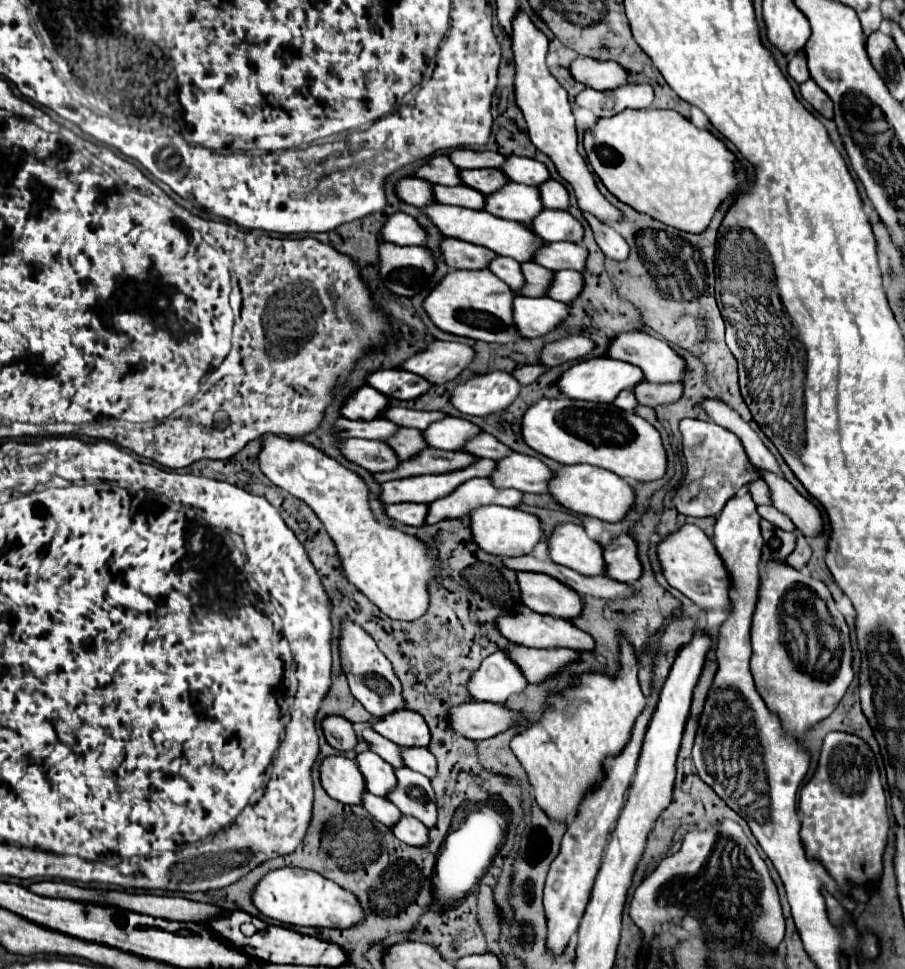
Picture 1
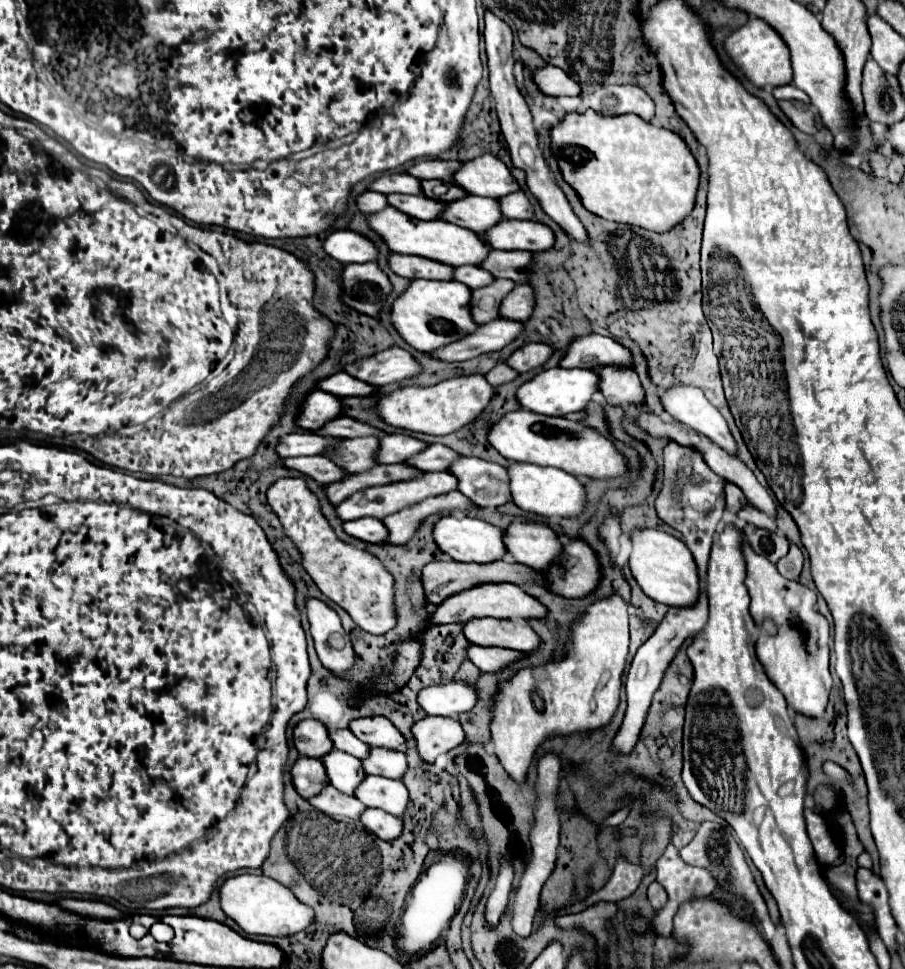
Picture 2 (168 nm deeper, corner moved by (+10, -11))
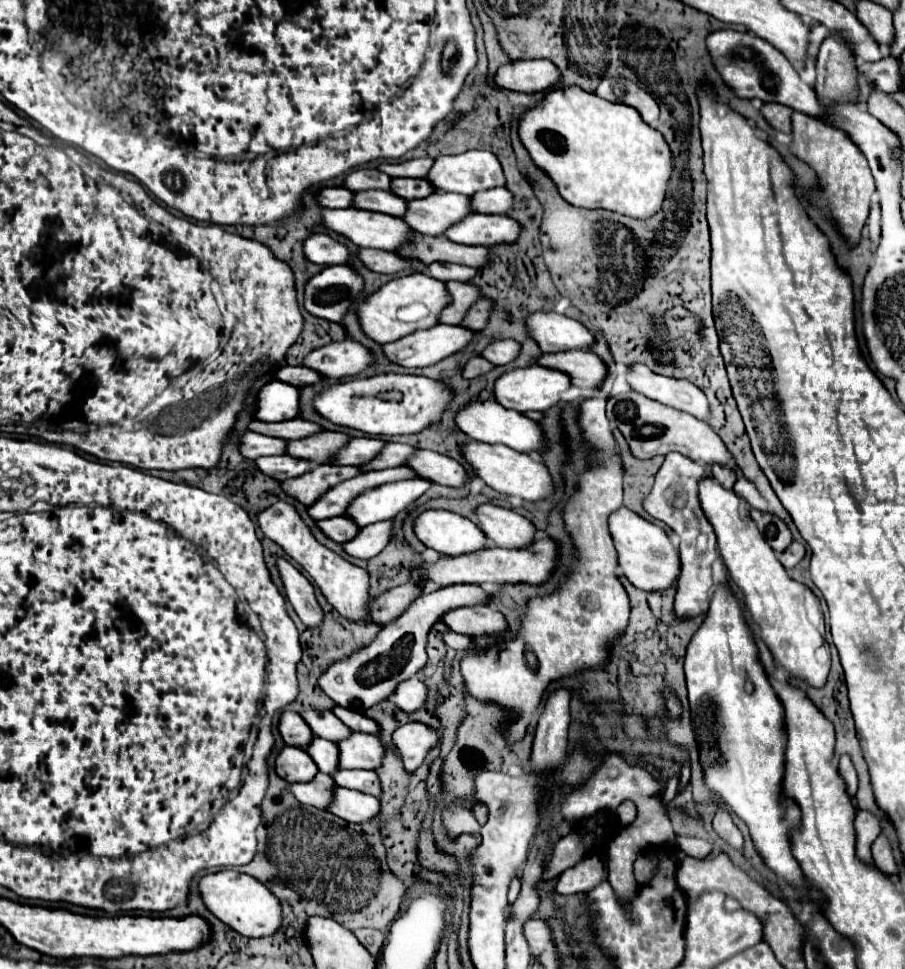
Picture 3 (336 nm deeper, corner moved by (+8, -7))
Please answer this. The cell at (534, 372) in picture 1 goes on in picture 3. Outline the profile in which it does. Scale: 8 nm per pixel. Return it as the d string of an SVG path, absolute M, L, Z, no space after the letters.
M473 356L473 360L469 360L465 364L465 368L461 370L461 376L463 378L477 378L485 372L489 372L493 368L493 364L489 364L487 360L483 360L483 356Z

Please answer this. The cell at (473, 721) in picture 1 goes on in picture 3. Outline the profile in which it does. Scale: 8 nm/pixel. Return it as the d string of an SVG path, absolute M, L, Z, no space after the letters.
M409 722L393 732L393 744L401 752L401 762L407 772L417 770L437 742L441 742L441 736L421 722Z

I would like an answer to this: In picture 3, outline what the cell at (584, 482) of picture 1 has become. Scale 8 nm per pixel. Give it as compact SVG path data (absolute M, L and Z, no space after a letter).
M465 440L461 444L461 454L465 462L471 464L475 476L479 476L487 486L491 486L499 494L513 494L531 502L549 498L553 494L549 470L545 468L543 462L531 458L529 454L511 450L503 444L487 444L487 442L477 442L477 440Z

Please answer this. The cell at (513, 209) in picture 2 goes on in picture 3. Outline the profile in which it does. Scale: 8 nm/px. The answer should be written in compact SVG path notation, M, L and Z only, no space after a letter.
M489 188L483 192L475 192L469 200L471 212L481 214L505 214L513 206L513 196L509 196L507 188Z

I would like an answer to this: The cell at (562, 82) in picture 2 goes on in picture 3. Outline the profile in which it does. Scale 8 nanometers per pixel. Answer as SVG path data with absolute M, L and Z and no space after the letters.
M513 60L495 72L495 84L513 92L545 92L559 80L559 70L549 60Z

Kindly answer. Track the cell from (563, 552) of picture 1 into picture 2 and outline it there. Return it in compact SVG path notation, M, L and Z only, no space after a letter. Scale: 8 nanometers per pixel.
M517 522L505 530L505 536L507 536L507 550L513 554L513 558L519 564L527 564L529 568L535 568L539 572L547 572L547 568L551 568L551 564L557 560L557 554L563 552L563 542L561 542L559 534L545 524Z

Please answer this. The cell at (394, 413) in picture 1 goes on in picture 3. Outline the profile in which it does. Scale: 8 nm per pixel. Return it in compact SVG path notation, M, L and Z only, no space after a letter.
M301 418L283 420L283 422L275 422L275 424L253 420L253 422L249 422L247 428L249 428L251 432L263 434L263 436L273 436L273 438L283 438L283 440L305 438L305 436L311 436L313 432L319 432L319 430L321 430L317 424L307 422L307 420L301 420Z

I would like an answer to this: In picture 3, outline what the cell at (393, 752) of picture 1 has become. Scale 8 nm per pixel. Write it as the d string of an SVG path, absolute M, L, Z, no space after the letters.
M307 710L307 712L301 712L301 718L305 720L305 724L309 724L313 736L319 736L319 738L325 738L325 740L331 740L331 742L341 740L341 736L345 736L345 732L351 732L329 710L325 710L325 712Z

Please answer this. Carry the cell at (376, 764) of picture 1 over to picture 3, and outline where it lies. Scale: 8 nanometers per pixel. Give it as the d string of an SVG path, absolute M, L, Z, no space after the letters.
M313 738L305 750L321 772L325 774L337 772L337 744L335 742L329 742L325 738Z

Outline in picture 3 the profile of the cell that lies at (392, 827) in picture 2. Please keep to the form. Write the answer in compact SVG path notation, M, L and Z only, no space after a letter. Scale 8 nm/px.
M333 786L333 800L325 808L327 812L343 818L345 822L367 822L379 812L379 800L349 788Z

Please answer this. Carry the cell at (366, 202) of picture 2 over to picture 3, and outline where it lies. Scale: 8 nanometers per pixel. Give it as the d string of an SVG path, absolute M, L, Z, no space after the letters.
M321 188L315 192L315 200L321 208L349 208L353 192L345 188Z

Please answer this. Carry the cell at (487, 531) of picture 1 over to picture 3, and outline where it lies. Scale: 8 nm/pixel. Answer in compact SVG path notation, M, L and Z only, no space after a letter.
M425 510L413 520L415 536L427 546L447 556L485 548L485 534L461 514L447 510Z

